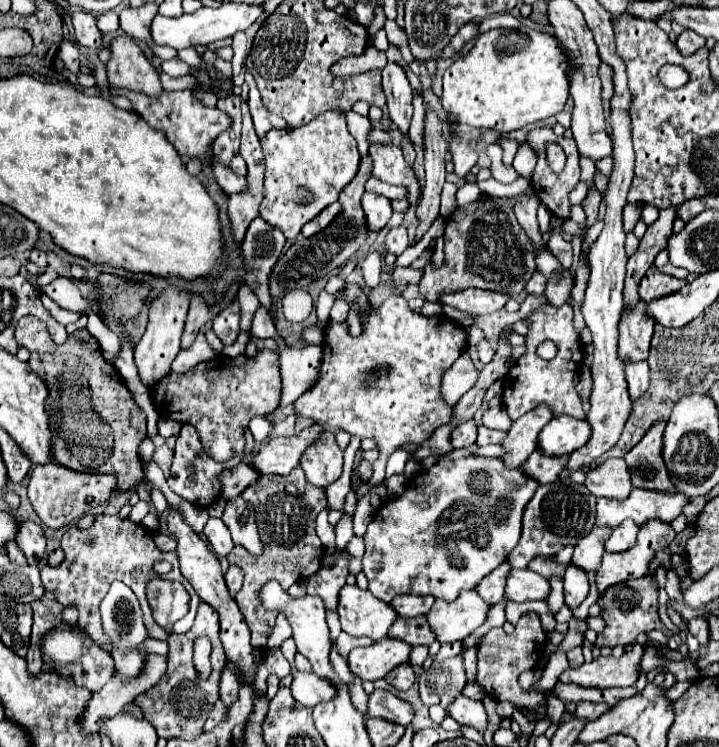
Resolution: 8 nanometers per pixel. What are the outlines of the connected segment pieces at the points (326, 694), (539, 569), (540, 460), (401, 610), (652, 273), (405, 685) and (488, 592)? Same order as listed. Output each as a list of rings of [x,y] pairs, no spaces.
[[[294,671],[294,681],[290,689],[292,697],[296,697],[296,701],[300,701],[304,707],[314,707],[320,701],[330,701],[336,697],[336,687],[314,673]]]
[[[550,556],[533,559],[529,563],[528,568],[549,580],[550,577],[552,577],[552,575],[556,575],[556,573],[558,573],[558,575],[562,575],[562,573],[564,573],[564,569],[566,569],[566,565],[556,565],[556,562],[553,561]]]
[[[536,449],[522,465],[524,473],[532,473],[536,481],[540,483],[554,483],[558,475],[568,465],[570,455],[544,455],[540,449]]]
[[[400,595],[392,599],[392,607],[400,617],[426,615],[434,603],[432,595]]]
[[[650,267],[648,273],[644,275],[644,279],[640,281],[638,293],[644,301],[654,301],[654,299],[660,299],[660,297],[666,297],[666,295],[680,291],[680,287],[684,287],[684,285],[686,285],[686,281],[664,275],[656,267]]]
[[[404,663],[404,665],[398,665],[396,669],[392,669],[392,671],[386,675],[386,681],[388,681],[390,685],[394,685],[396,689],[406,691],[406,689],[410,689],[410,687],[414,685],[416,675],[414,675],[412,665],[410,665],[410,663]]]
[[[504,561],[488,577],[484,577],[484,581],[480,581],[480,585],[476,585],[476,591],[480,593],[480,597],[484,597],[484,601],[488,601],[490,605],[496,605],[504,595],[504,587],[506,587],[506,579],[508,579],[510,571],[512,571],[510,563]]]

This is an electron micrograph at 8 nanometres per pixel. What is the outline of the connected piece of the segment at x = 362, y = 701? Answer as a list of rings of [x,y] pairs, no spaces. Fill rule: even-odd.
[[[352,673],[352,683],[348,685],[350,687],[350,697],[352,697],[352,705],[362,711],[364,715],[368,715],[368,693],[362,689],[362,679],[356,677],[356,673]]]

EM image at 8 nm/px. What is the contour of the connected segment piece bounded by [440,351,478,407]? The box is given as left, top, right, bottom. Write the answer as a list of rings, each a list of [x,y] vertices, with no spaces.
[[[462,351],[456,363],[450,369],[446,369],[446,373],[442,375],[442,383],[440,383],[442,399],[450,407],[454,407],[460,401],[460,397],[476,383],[476,379],[478,379],[478,371],[472,365],[472,359],[468,351]]]

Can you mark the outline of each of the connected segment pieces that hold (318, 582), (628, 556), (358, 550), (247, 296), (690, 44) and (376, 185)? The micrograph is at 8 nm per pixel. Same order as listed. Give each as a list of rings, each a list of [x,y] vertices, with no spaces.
[[[344,553],[342,559],[334,567],[330,567],[330,569],[324,567],[304,581],[308,595],[320,597],[328,611],[338,609],[338,593],[346,585],[346,577],[348,577],[348,559],[350,559],[350,555]]]
[[[652,519],[640,525],[638,541],[632,549],[622,553],[604,553],[602,567],[598,569],[598,575],[596,575],[598,593],[602,593],[608,585],[614,585],[626,579],[644,577],[656,553],[666,549],[674,541],[674,537],[676,537],[676,531],[666,521]]]
[[[353,536],[345,549],[352,557],[362,559],[365,553],[365,545],[362,537]]]
[[[240,285],[240,291],[238,291],[238,301],[240,301],[240,307],[242,307],[242,321],[240,321],[240,327],[242,331],[248,331],[250,329],[250,323],[252,323],[252,315],[258,307],[258,297],[252,293],[252,289],[248,285]]]
[[[684,29],[676,39],[676,47],[678,47],[678,51],[682,55],[692,55],[702,47],[702,37],[698,33],[694,33],[694,31]]]
[[[374,177],[368,179],[366,191],[380,193],[380,195],[384,195],[384,197],[388,197],[388,199],[408,199],[408,189],[406,189],[406,187],[400,187],[400,185],[388,185],[388,183],[376,181]]]

